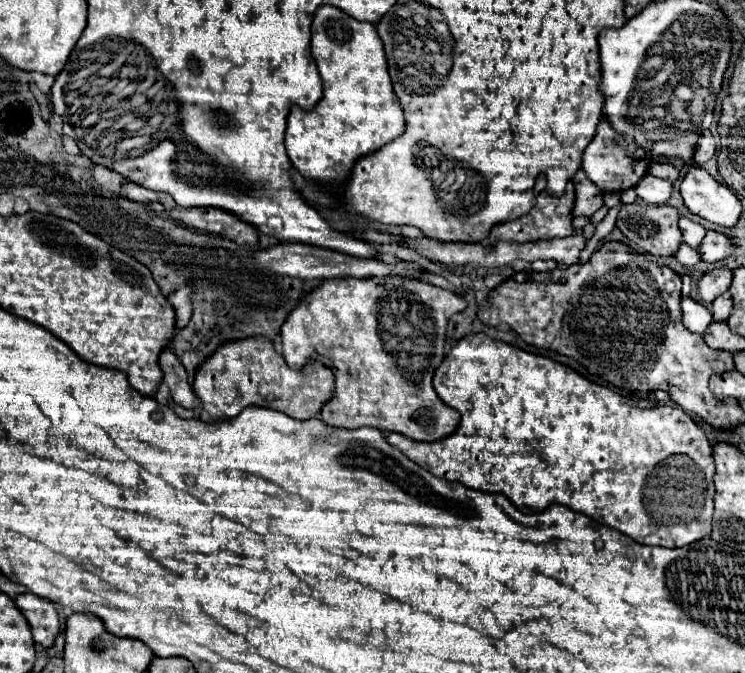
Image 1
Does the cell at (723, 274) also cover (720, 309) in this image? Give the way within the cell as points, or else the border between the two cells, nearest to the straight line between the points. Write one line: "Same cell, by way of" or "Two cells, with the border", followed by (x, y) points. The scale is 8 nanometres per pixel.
Two cells, with the border (709, 305), (717, 297), (720, 297), (721, 295), (723, 295), (723, 293), (726, 293), (729, 290)

